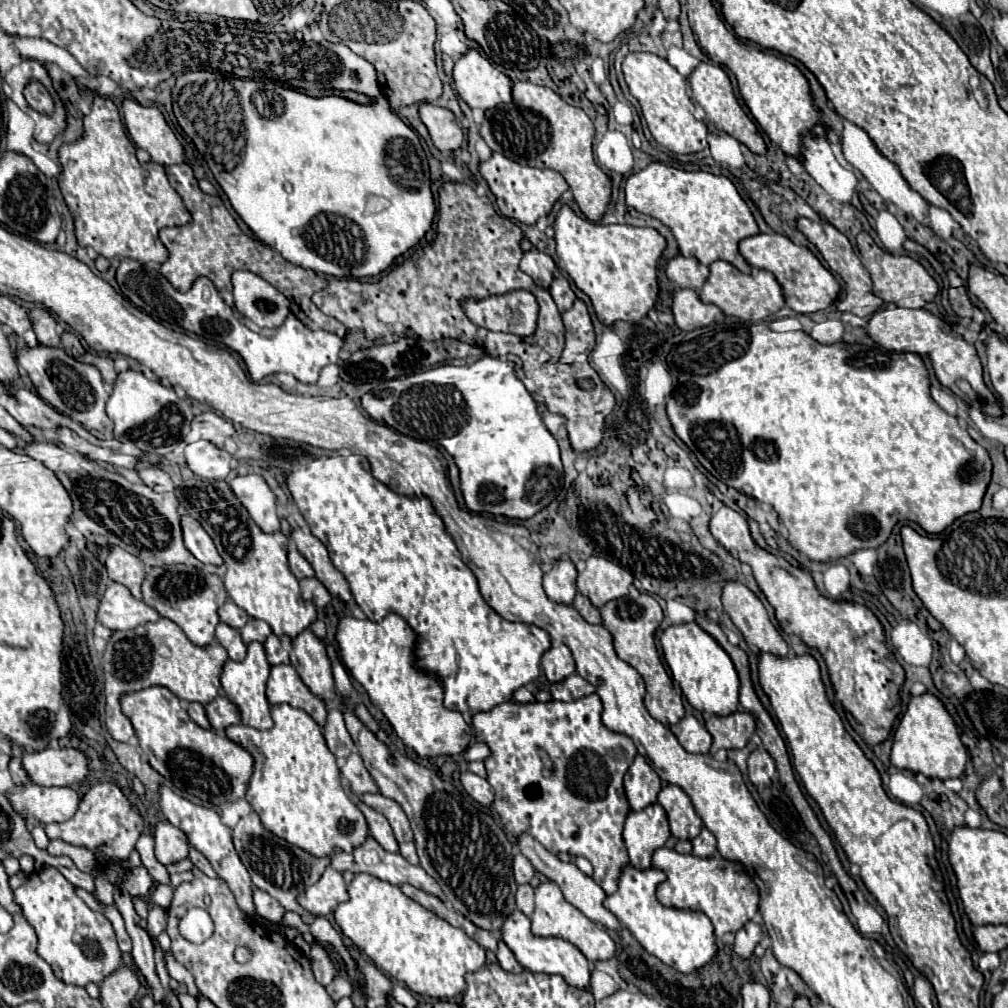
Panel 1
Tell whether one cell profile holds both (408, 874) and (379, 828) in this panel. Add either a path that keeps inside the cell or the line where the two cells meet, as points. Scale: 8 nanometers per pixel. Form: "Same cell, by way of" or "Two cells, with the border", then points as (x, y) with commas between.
Two cells, with the border (371, 835), (384, 850), (399, 853)

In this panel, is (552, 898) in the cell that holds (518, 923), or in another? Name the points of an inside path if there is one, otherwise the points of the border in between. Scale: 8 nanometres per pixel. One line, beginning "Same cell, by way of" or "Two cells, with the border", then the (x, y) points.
Two cells, with the border (529, 917), (531, 920), (531, 931), (534, 936), (563, 938), (574, 944), (592, 963)

